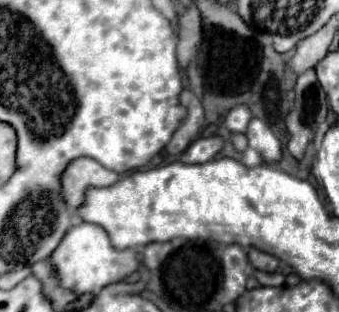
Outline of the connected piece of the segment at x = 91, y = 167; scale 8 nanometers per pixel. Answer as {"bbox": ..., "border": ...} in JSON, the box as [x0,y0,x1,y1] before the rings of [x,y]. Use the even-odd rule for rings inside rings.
{"bbox":[62,159,120,209],"border":[[[76,159],[72,161],[62,175],[62,195],[66,203],[76,209],[84,205],[86,189],[90,187],[110,187],[120,179],[118,173],[102,167],[94,159]]]}

